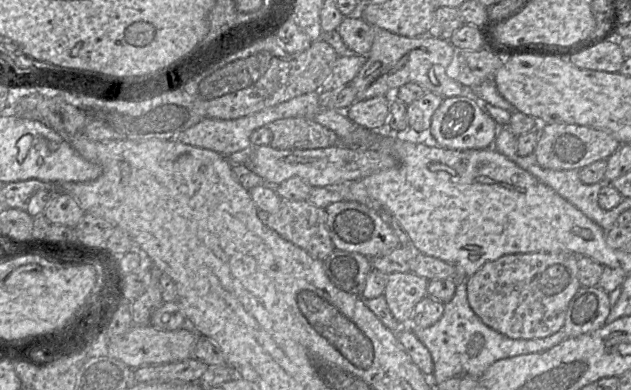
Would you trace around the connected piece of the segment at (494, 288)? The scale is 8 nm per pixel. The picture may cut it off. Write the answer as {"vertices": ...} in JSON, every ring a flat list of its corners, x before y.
{"vertices":[[570,252,507,254,485,263,466,279,470,307,490,328,513,339,536,339,562,329,570,301,580,288,578,256]]}

